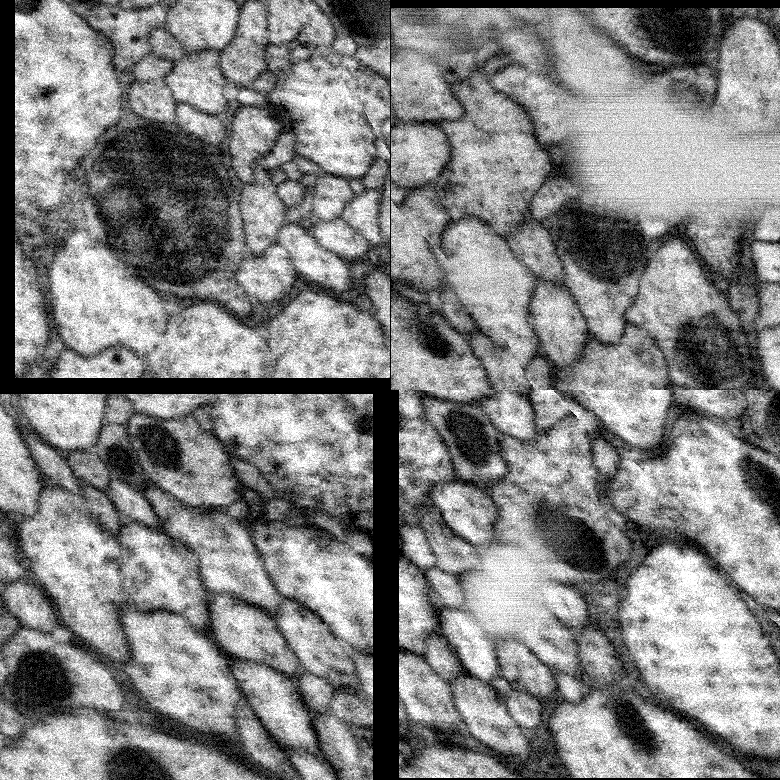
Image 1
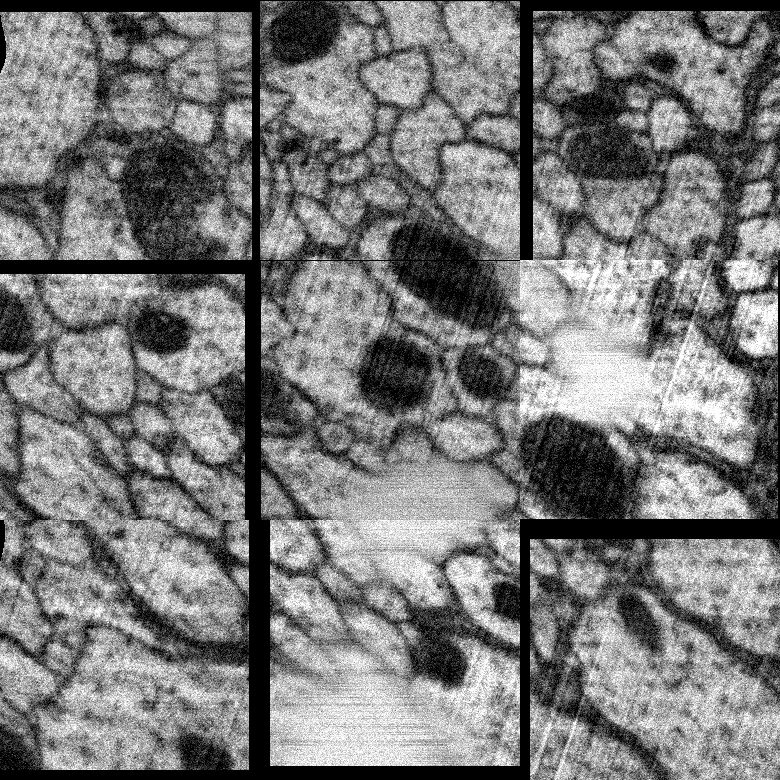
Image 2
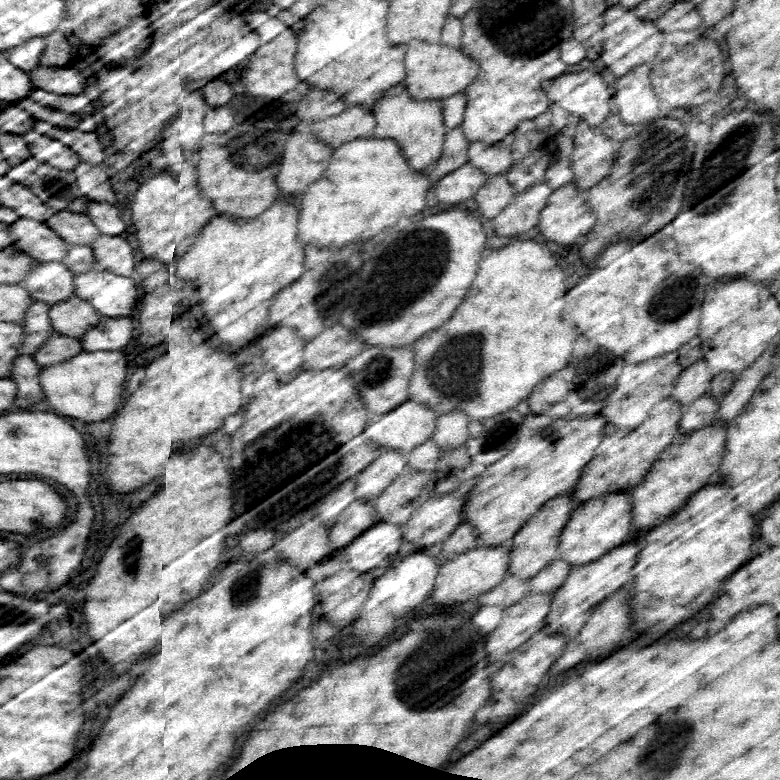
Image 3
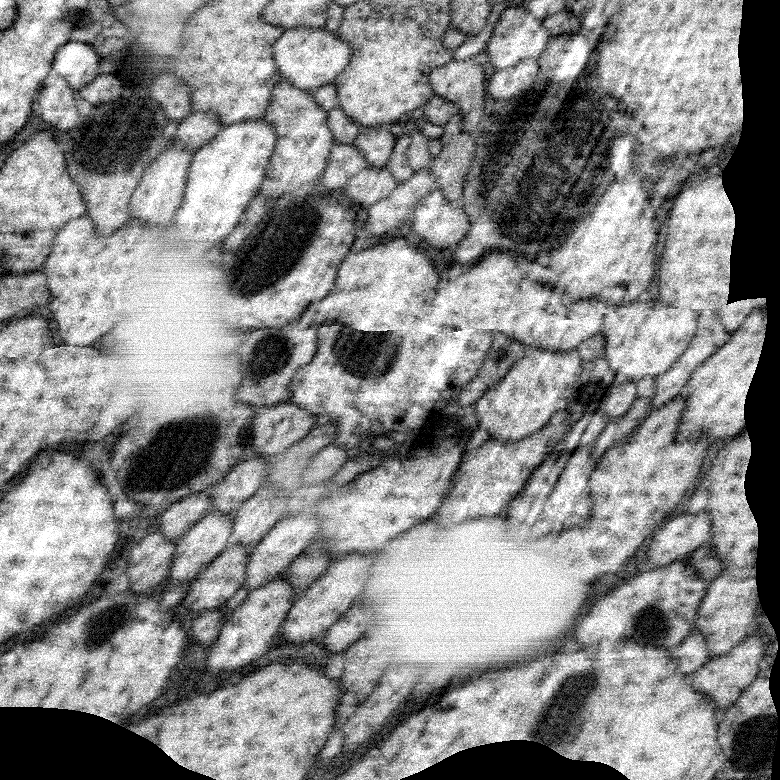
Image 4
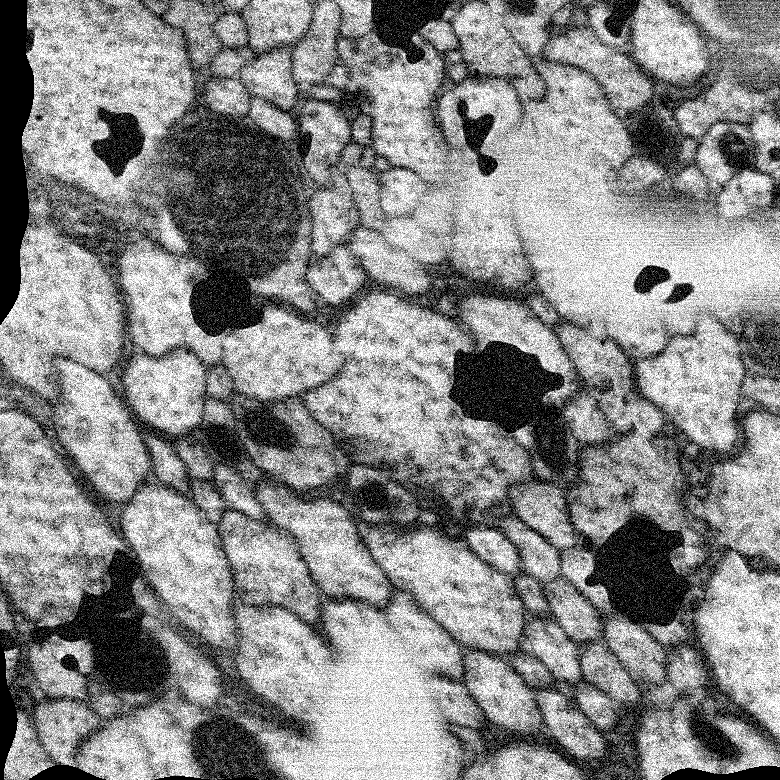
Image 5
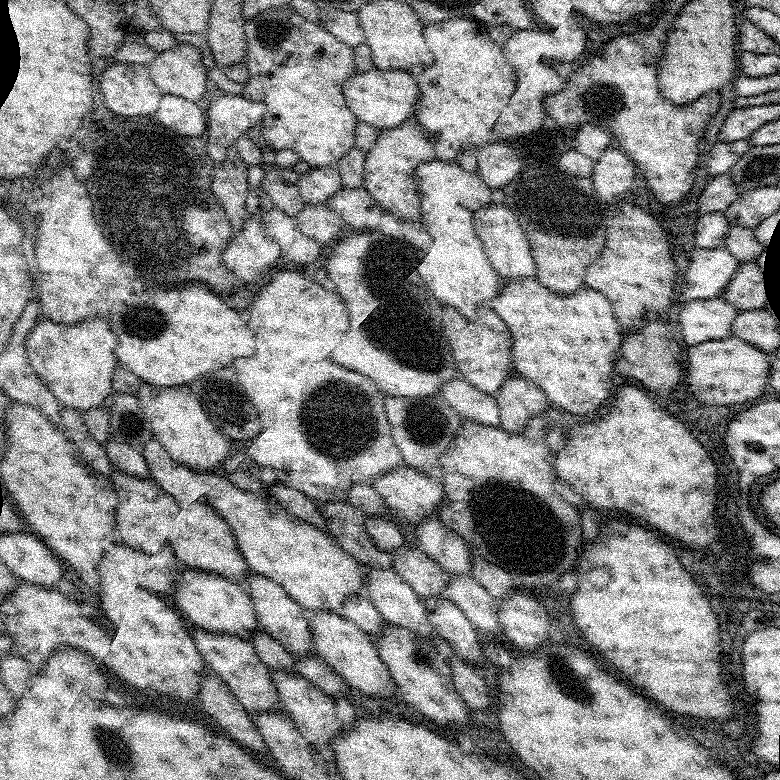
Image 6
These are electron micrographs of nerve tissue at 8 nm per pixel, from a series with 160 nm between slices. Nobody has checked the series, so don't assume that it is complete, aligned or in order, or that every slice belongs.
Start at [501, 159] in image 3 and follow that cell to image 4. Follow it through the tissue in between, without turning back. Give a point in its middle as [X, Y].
[377, 144]

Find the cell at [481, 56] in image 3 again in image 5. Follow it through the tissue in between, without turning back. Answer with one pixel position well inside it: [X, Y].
[393, 72]

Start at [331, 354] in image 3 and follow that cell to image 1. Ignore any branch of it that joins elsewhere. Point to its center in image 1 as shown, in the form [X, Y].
[510, 413]

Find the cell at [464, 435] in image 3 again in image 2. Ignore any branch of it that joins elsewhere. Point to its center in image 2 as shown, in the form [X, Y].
[412, 445]

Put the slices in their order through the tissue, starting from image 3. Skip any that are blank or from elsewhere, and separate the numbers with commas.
3, 2, 6, 4, 1, 5

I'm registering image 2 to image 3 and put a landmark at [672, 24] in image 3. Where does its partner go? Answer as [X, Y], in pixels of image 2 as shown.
[139, 44]

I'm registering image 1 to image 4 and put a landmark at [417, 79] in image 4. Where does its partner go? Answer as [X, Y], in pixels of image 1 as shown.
[284, 116]

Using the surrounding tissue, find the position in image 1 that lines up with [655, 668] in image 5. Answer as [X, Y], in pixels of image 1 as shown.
[599, 689]

